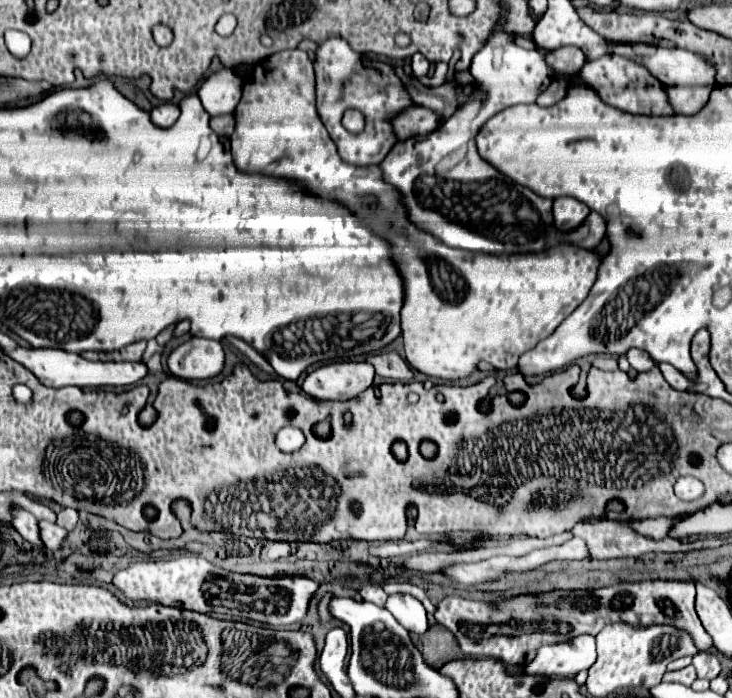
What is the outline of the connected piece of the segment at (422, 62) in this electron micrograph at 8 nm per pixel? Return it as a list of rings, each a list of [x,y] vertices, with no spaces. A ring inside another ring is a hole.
[[[414,53],[412,55],[412,71],[414,71],[414,75],[422,77],[422,75],[428,73],[428,69],[430,69],[430,61],[422,53]]]

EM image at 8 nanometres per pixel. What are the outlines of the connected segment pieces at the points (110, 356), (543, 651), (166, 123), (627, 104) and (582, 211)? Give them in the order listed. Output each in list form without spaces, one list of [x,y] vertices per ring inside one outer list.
[[[138,341],[118,351],[100,351],[100,357],[104,357],[104,361],[140,361],[144,349],[146,349],[146,341]]]
[[[578,635],[564,643],[540,647],[536,657],[524,667],[524,671],[528,675],[574,677],[578,671],[590,669],[594,661],[596,661],[596,637]]]
[[[172,103],[158,105],[158,107],[154,107],[154,109],[150,111],[152,123],[158,125],[158,127],[164,127],[164,129],[166,129],[166,127],[172,127],[172,125],[176,123],[178,115],[180,115],[180,109],[178,109],[178,105],[172,105]]]
[[[606,55],[600,57],[598,61],[590,61],[582,67],[580,73],[582,79],[586,79],[586,85],[596,89],[608,105],[616,105],[622,111],[630,113],[646,113],[646,115],[674,115],[670,111],[662,83],[658,83],[642,65],[634,65],[632,61],[626,61],[626,57],[618,55]]]
[[[560,197],[554,199],[552,215],[554,215],[554,227],[558,231],[572,231],[588,217],[590,209],[586,205],[580,205],[580,201],[574,201],[572,197]]]

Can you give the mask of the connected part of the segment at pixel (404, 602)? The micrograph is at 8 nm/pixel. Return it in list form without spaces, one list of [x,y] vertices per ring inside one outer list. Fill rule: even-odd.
[[[394,593],[386,601],[386,609],[394,615],[394,619],[406,627],[410,633],[424,633],[428,629],[428,617],[424,605],[412,597],[412,595],[402,595]]]

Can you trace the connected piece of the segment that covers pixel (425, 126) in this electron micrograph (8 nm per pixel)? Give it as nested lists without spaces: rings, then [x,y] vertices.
[[[410,105],[404,111],[400,111],[390,123],[392,123],[396,139],[406,141],[406,139],[426,135],[426,133],[438,129],[440,127],[440,117],[438,117],[438,113],[434,113],[426,107]]]

